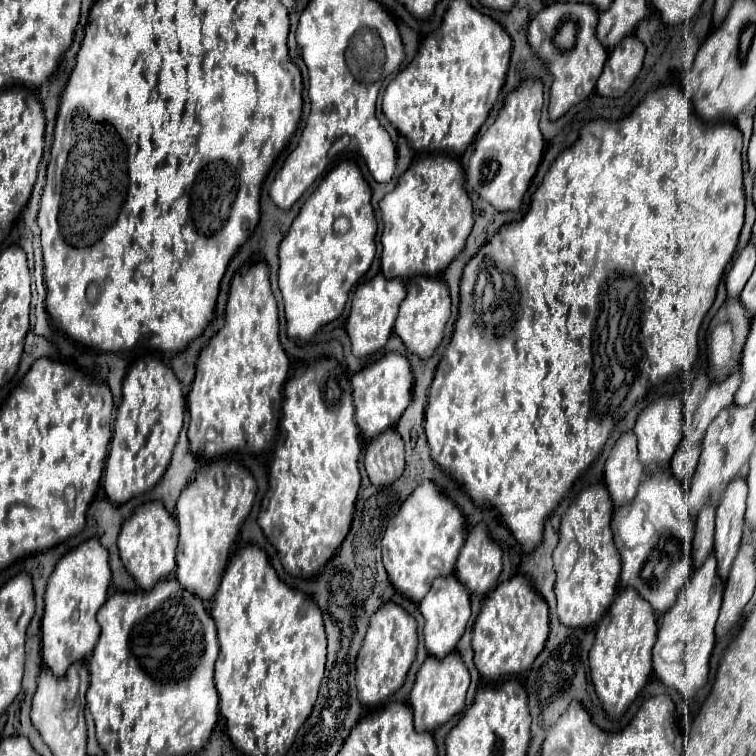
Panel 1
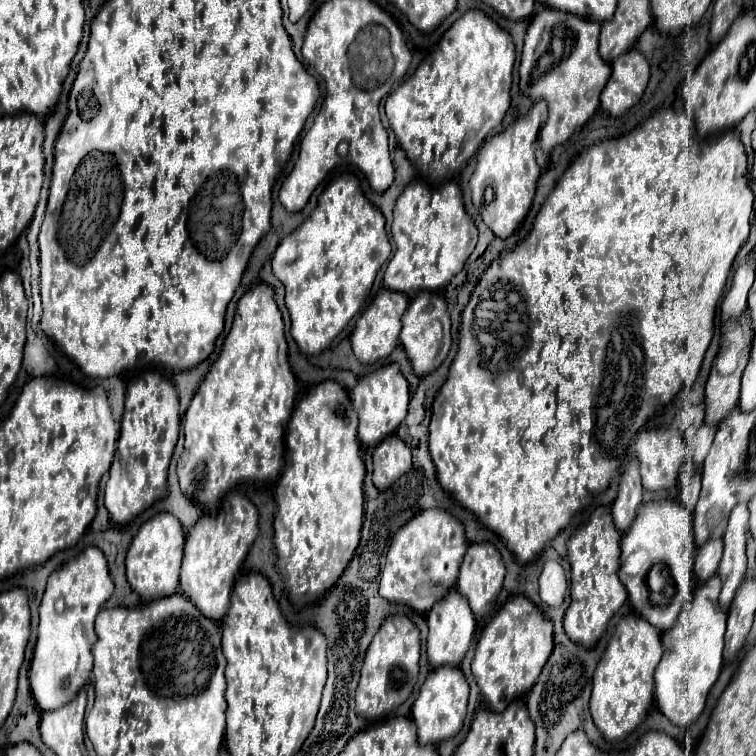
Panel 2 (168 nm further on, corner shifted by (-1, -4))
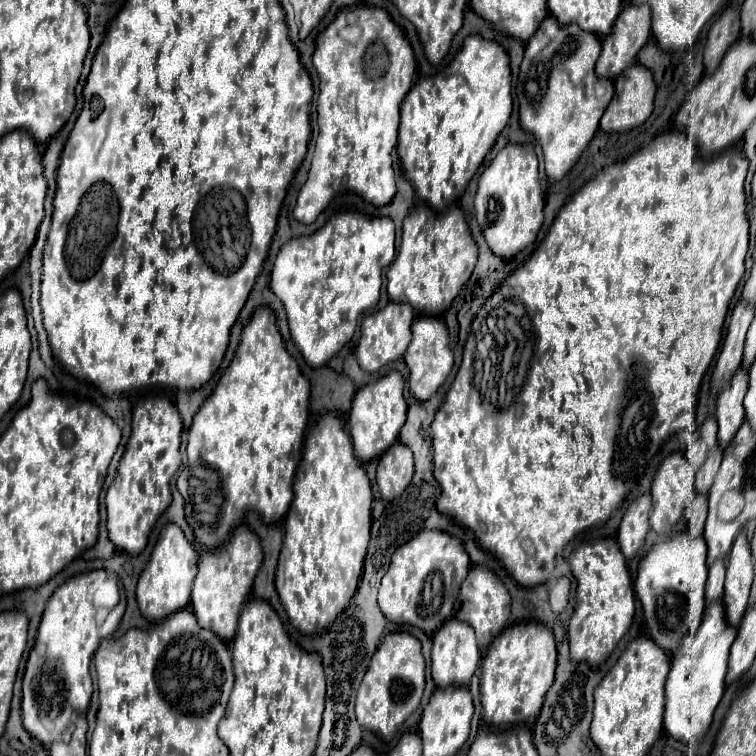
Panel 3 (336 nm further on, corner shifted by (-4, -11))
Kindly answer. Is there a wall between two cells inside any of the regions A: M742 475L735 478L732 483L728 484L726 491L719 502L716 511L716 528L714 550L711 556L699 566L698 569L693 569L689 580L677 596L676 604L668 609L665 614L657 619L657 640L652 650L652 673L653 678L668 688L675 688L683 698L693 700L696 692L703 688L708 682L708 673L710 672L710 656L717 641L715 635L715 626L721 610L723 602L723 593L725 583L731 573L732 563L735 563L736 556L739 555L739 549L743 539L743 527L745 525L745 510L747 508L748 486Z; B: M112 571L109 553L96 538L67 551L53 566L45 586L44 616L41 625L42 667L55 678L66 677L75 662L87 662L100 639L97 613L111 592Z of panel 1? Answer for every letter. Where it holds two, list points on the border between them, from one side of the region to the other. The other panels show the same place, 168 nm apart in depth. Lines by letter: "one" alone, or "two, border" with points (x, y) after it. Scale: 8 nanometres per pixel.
A: two, border (713, 553), (716, 561), (716, 574), (724, 583)
B: one

